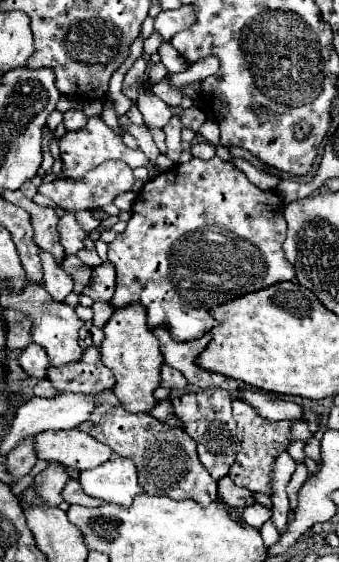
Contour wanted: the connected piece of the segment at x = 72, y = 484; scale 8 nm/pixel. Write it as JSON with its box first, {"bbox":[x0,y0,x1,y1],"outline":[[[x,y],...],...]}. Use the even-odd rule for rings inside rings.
{"bbox":[63,479,103,507],"outline":[[[71,479],[65,487],[63,487],[63,499],[69,503],[69,505],[83,505],[83,507],[97,507],[101,505],[103,501],[99,499],[93,499],[89,495],[85,495],[85,491],[81,489],[81,483],[77,479]]]}

